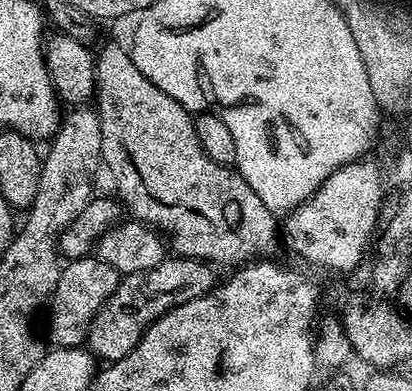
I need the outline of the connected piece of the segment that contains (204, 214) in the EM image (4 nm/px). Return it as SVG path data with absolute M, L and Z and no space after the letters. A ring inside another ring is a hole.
M108 43L101 51L95 52L96 56L96 94L94 96L94 107L100 117L102 125L102 149L100 157L105 168L112 170L112 179L116 182L115 194L119 200L132 213L131 218L139 221L157 231L161 236L166 237L177 256L186 259L198 259L209 265L217 265L216 263L236 263L232 265L243 265L253 261L264 261L272 255L276 250L281 250L282 239L278 234L278 219L270 209L266 209L266 205L262 205L262 201L258 197L258 193L254 193L254 189L250 189L250 185L246 185L246 181L240 176L239 171L232 167L223 167L218 165L218 161L214 161L202 149L202 145L198 141L198 133L196 132L196 124L193 116L188 116L188 111L181 100L170 97L162 89L158 89L158 85L154 85L154 81L150 81L138 69L138 65L134 65L132 56L127 46L119 47L116 43Z

